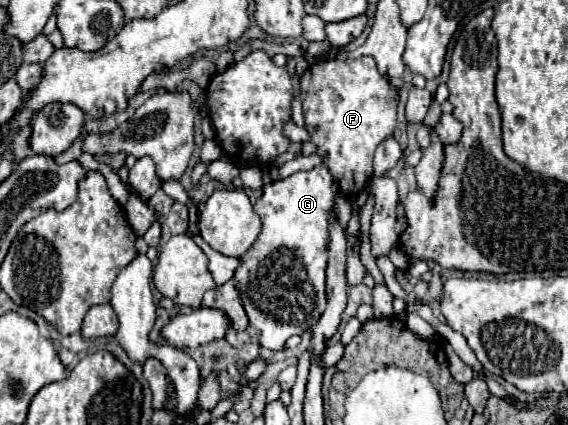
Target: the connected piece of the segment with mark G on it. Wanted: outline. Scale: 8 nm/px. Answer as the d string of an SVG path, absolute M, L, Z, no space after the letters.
M318 165L310 171L294 173L286 179L266 183L262 195L254 203L254 211L262 221L262 233L240 259L234 273L234 281L240 291L242 307L250 319L250 325L258 333L260 345L272 351L280 351L292 335L302 335L314 327L314 321L326 309L326 267L328 261L328 217L334 201L334 179L326 165Z

